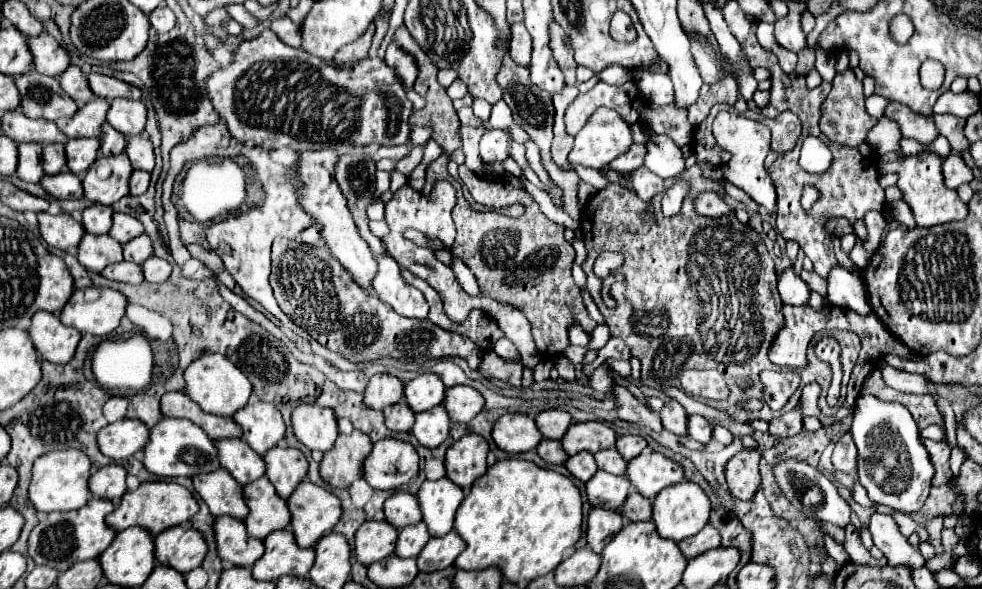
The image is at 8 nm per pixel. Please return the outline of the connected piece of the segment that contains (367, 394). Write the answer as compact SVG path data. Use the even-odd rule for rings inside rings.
M374 375L370 377L366 391L364 391L364 405L376 411L398 403L404 395L404 383L394 375Z

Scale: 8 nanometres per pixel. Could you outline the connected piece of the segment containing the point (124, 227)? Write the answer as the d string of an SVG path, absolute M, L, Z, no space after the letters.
M114 213L112 217L112 229L110 229L110 235L118 241L118 243L128 243L130 239L138 237L140 233L144 233L144 227L138 219L134 219L132 215L126 215L126 213Z

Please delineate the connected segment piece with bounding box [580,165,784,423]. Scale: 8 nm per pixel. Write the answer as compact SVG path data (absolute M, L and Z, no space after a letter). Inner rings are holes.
M694 165L686 169L688 175L682 179L690 181L690 193L682 205L682 211L674 217L664 217L660 211L662 195L656 195L652 201L642 201L636 193L622 189L616 183L606 185L598 191L580 215L580 227L588 257L582 265L586 273L586 289L594 297L606 325L610 327L614 337L622 337L626 345L632 349L632 355L642 361L642 385L652 389L664 387L678 387L680 389L680 373L684 369L716 369L724 373L724 379L730 387L730 397L724 401L710 401L708 407L728 413L738 423L750 423L752 419L766 419L770 421L774 413L764 407L760 413L748 413L738 407L740 401L756 397L756 381L764 369L772 369L768 359L768 349L776 337L776 333L784 327L782 315L782 301L778 295L778 277L774 271L774 261L766 251L760 235L750 227L742 225L734 213L712 219L702 217L694 211L694 199L698 193L713 191L723 194L725 191L716 181L704 177L700 167ZM602 251L618 251L624 255L624 265L618 273L626 281L626 299L616 301L616 309L608 309L600 297L600 279L592 273L592 265ZM734 375L748 375L754 379L754 387L742 391L734 385Z

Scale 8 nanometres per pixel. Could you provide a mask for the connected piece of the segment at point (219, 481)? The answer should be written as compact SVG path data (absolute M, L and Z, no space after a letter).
M216 469L212 473L198 473L198 477L192 477L192 483L214 517L232 515L244 519L248 515L242 487L228 471Z

